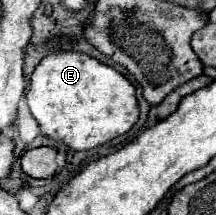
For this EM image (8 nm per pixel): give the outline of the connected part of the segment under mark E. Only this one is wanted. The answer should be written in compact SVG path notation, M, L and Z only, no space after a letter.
M58 51L44 57L32 73L26 99L40 131L74 151L94 149L124 135L136 125L140 115L136 87L120 71L74 51Z

